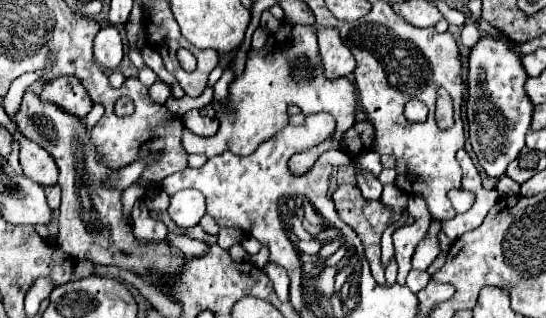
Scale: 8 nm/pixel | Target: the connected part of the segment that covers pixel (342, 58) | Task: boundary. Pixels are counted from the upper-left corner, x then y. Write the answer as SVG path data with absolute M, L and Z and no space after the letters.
M314 23L314 33L318 37L318 45L320 45L320 55L322 55L326 77L328 79L348 77L354 71L356 61L354 61L350 49L342 43L338 29Z

